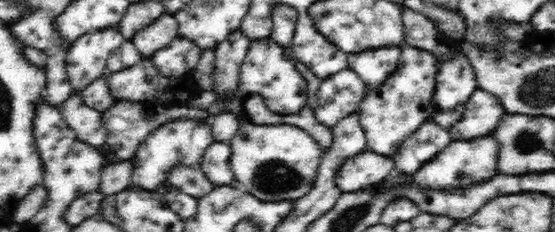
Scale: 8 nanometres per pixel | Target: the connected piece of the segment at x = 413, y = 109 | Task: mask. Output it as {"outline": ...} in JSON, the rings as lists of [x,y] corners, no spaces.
{"outline":[[[409,45],[402,46],[397,70],[375,87],[368,87],[362,99],[357,115],[365,131],[366,142],[370,151],[384,156],[392,156],[400,145],[416,132],[421,124],[430,120],[435,84],[437,83],[440,64],[432,52]]]}

